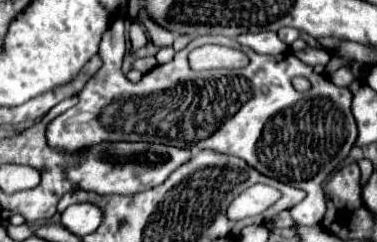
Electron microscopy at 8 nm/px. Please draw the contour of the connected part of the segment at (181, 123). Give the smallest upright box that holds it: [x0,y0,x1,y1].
[45,17,357,225]

